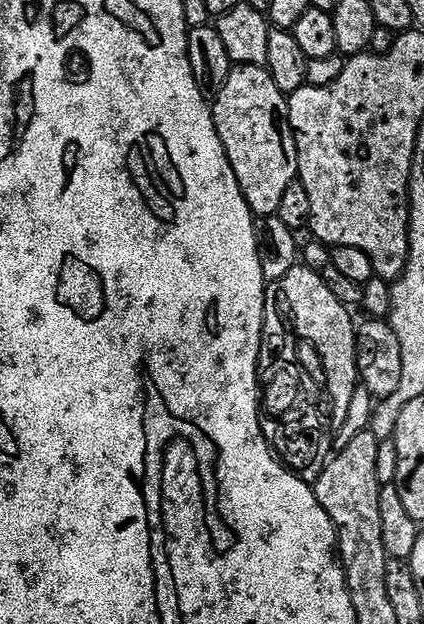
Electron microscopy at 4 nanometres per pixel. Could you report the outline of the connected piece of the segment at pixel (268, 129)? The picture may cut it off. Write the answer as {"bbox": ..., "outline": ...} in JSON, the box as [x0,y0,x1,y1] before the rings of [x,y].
{"bbox":[210,64,297,217],"outline":[[[236,64],[227,69],[228,77],[224,85],[216,92],[216,101],[211,101],[210,107],[214,126],[218,130],[218,138],[222,138],[222,146],[228,155],[230,166],[234,170],[234,178],[250,206],[253,217],[275,217],[280,211],[282,194],[286,194],[286,186],[297,179],[296,143],[292,127],[288,121],[288,96],[274,82],[267,67],[259,64]]]}

